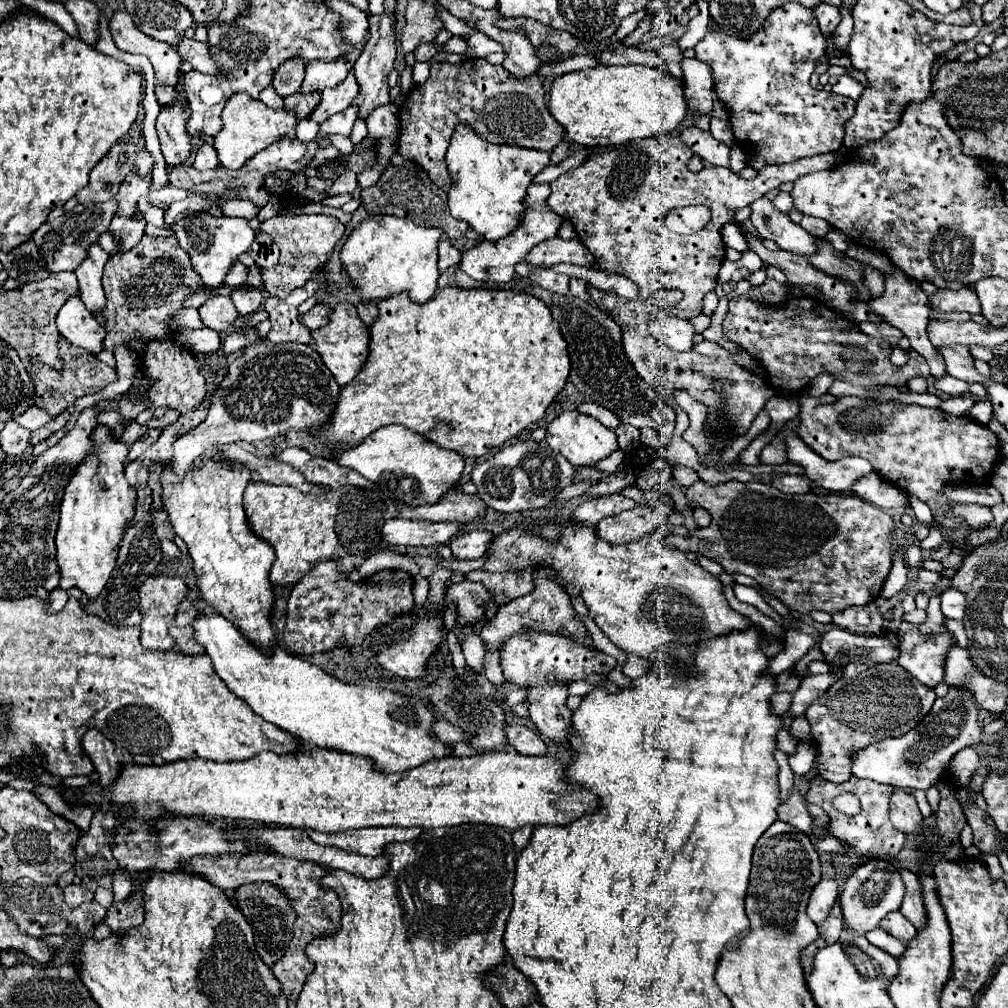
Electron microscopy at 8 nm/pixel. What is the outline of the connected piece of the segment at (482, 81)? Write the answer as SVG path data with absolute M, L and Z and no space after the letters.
M470 59L458 65L432 61L428 81L414 85L400 105L402 135L398 153L420 163L432 175L432 181L444 189L450 187L444 155L456 123L472 125L476 133L492 143L510 143L548 153L564 139L564 129L552 119L546 107L540 77L512 77L502 65L490 65L484 59Z

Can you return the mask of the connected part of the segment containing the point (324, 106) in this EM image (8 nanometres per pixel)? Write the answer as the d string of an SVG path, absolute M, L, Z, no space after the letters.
M348 75L348 79L344 79L340 85L336 85L334 89L324 89L322 91L322 101L320 105L308 115L308 119L322 123L326 121L330 115L344 111L346 107L352 105L352 101L358 95L358 83L354 79L354 75Z

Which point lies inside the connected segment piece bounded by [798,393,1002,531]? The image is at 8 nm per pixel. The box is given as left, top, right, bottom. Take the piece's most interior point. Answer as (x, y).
(919, 449)

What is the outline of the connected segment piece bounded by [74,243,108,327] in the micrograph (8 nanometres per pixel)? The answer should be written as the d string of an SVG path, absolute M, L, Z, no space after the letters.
M96 243L90 247L84 263L80 263L80 267L74 271L80 285L80 297L102 327L106 325L106 317L102 315L106 307L106 293L102 289L102 273L106 261L108 261L108 253L102 251L100 245Z

